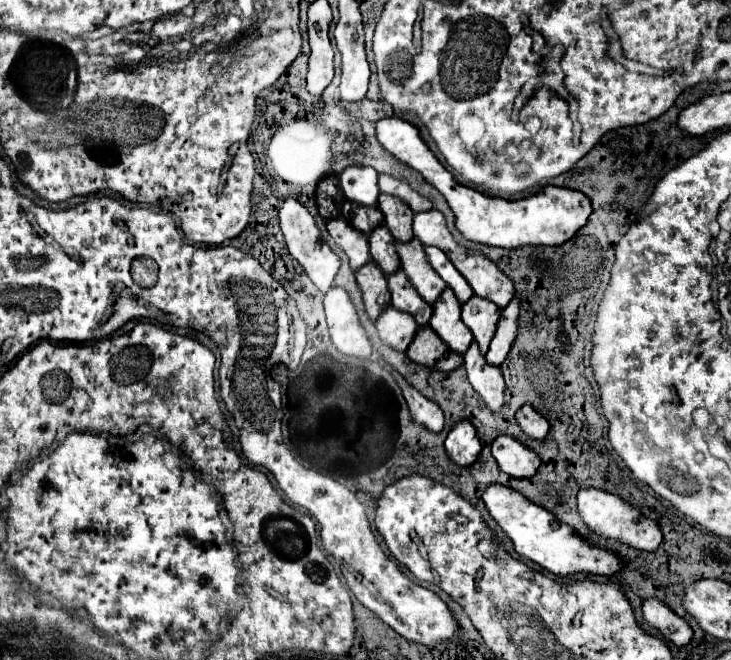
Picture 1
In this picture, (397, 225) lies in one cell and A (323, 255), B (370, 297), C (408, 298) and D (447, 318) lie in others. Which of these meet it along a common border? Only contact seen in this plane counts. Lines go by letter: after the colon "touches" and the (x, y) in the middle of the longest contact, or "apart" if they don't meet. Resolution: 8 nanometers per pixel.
A: apart
B: apart
C: apart
D: apart

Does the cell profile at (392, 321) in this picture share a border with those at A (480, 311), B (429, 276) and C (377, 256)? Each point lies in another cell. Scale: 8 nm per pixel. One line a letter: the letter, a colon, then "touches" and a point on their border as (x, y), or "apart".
A: apart
B: apart
C: apart

